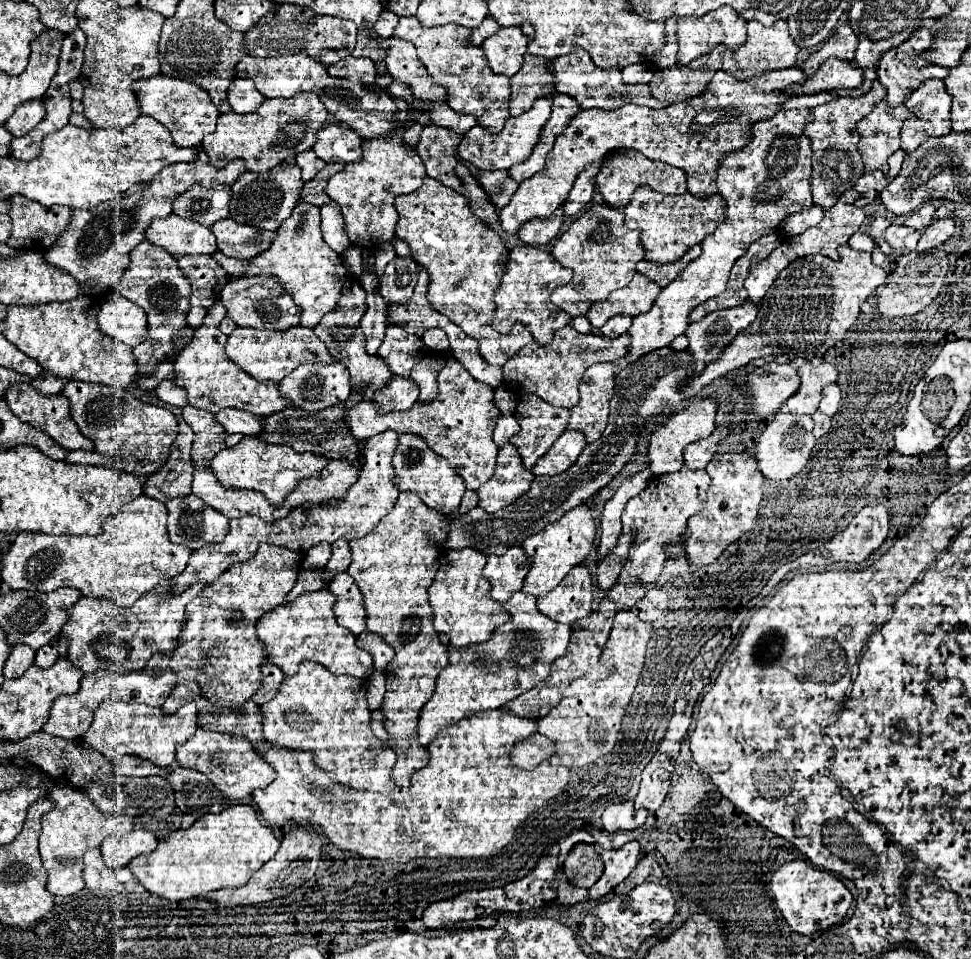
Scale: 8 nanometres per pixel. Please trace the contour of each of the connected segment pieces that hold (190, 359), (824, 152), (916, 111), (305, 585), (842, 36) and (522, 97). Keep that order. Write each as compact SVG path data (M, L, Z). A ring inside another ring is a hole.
M217 300L211 308L203 324L195 330L193 342L177 356L173 368L177 370L177 378L173 380L177 386L187 390L189 404L195 408L203 408L209 412L219 412L221 408L239 408L247 410L255 416L269 416L283 408L291 408L293 404L279 394L279 386L275 382L257 382L241 368L237 368L225 354L227 336L219 332L219 322L225 316L225 306Z
M879 78L873 80L873 86L867 94L861 96L833 96L833 100L811 108L813 120L805 126L805 136L811 140L813 150L813 174L811 174L811 190L813 190L813 202L823 208L835 206L837 198L855 186L857 178L863 174L863 162L861 154L857 150L859 134L855 124L865 118L877 102L885 98L885 86L881 86Z
M943 80L923 82L905 100L905 106L911 112L911 118L907 118L901 128L901 148L905 152L913 152L931 136L945 136L951 132L951 100L953 96L947 92Z
M321 570L305 572L305 574L297 580L297 584L293 586L293 590L285 596L283 604L289 604L289 602L293 602L295 598L299 598L301 594L313 592L313 590L319 590L319 588L323 588L323 582L321 582Z
M849 22L841 24L841 26L827 38L827 42L819 48L819 52L817 52L817 54L811 54L811 56L807 58L807 62L805 62L805 66L803 66L805 74L813 74L813 72L815 72L827 58L831 58L831 56L835 56L835 58L839 58L839 60L853 60L853 58L855 58L857 44L859 44L859 40L857 40L851 24L849 24Z
M526 53L523 68L511 76L511 98L509 98L509 114L519 116L527 112L535 98L547 96L555 92L553 78L545 72L545 66L551 60Z

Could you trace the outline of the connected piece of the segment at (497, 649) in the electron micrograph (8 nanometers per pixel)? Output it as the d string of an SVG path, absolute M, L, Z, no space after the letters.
M517 592L509 598L509 602L503 604L503 608L509 612L511 622L507 622L503 628L497 628L489 642L465 648L449 648L449 666L437 676L435 692L419 716L417 734L421 746L433 742L433 738L437 738L445 726L461 722L465 714L497 710L505 702L531 690L549 676L553 660L567 652L569 634L573 632L571 626L559 624L541 614L531 594Z

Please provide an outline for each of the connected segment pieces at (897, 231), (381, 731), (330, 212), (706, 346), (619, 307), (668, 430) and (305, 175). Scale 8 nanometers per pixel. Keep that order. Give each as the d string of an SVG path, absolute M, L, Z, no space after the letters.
M891 224L891 226L885 230L885 240L887 240L887 244L889 244L891 248L901 250L901 248L903 248L903 238L914 231L915 229L907 226L897 226L897 224Z
M375 710L373 714L371 714L371 730L373 730L373 734L381 740L381 742L387 742L387 730L383 728L383 720L385 720L385 716L381 714L381 710Z
M329 202L321 208L321 230L323 230L323 240L335 250L343 252L347 246L351 246L345 230L343 230L343 216L341 208L335 202Z
M745 300L735 308L721 308L707 314L699 322L691 322L685 334L689 338L689 350L695 356L693 372L701 372L705 368L705 362L717 358L719 350L727 346L735 334L745 330L755 316L757 306Z
M635 274L629 286L615 290L607 300L595 302L585 316L593 328L601 328L609 318L617 314L637 316L641 312L651 310L659 290L661 286L657 286L657 282L645 278L643 274Z
M701 400L695 404L689 404L687 408L671 414L663 424L659 424L651 436L649 446L649 470L653 474L665 474L665 472L677 472L683 466L683 448L695 440L707 438L715 430L715 412L717 406L711 400Z
M305 150L301 154L295 156L297 166L301 168L301 178L303 182L309 182L315 178L315 174L325 166L325 162L321 158L317 158L317 154L313 154L313 150Z

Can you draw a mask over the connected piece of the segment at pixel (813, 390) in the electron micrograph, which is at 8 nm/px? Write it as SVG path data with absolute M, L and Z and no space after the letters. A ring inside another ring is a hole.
M810 361L801 366L798 372L799 378L801 378L801 386L799 386L797 394L793 394L787 400L787 408L791 412L795 412L795 414L815 412L823 386L835 382L839 372L837 372L837 368L833 364L823 362L823 364L813 366Z

